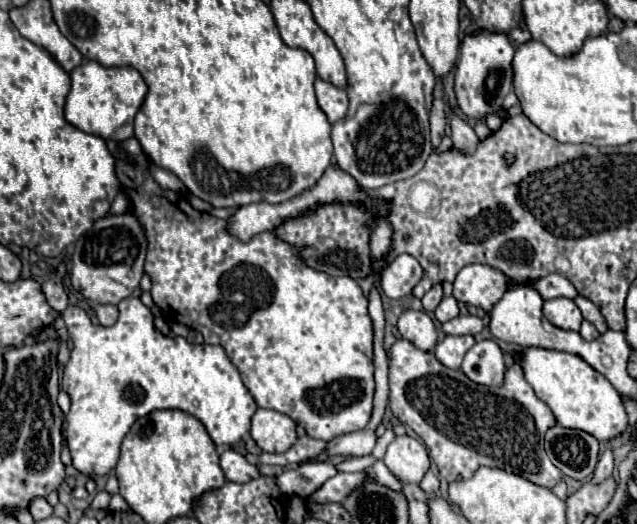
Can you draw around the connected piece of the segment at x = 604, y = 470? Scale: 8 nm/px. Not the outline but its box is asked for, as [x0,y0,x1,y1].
[591,448,615,482]

